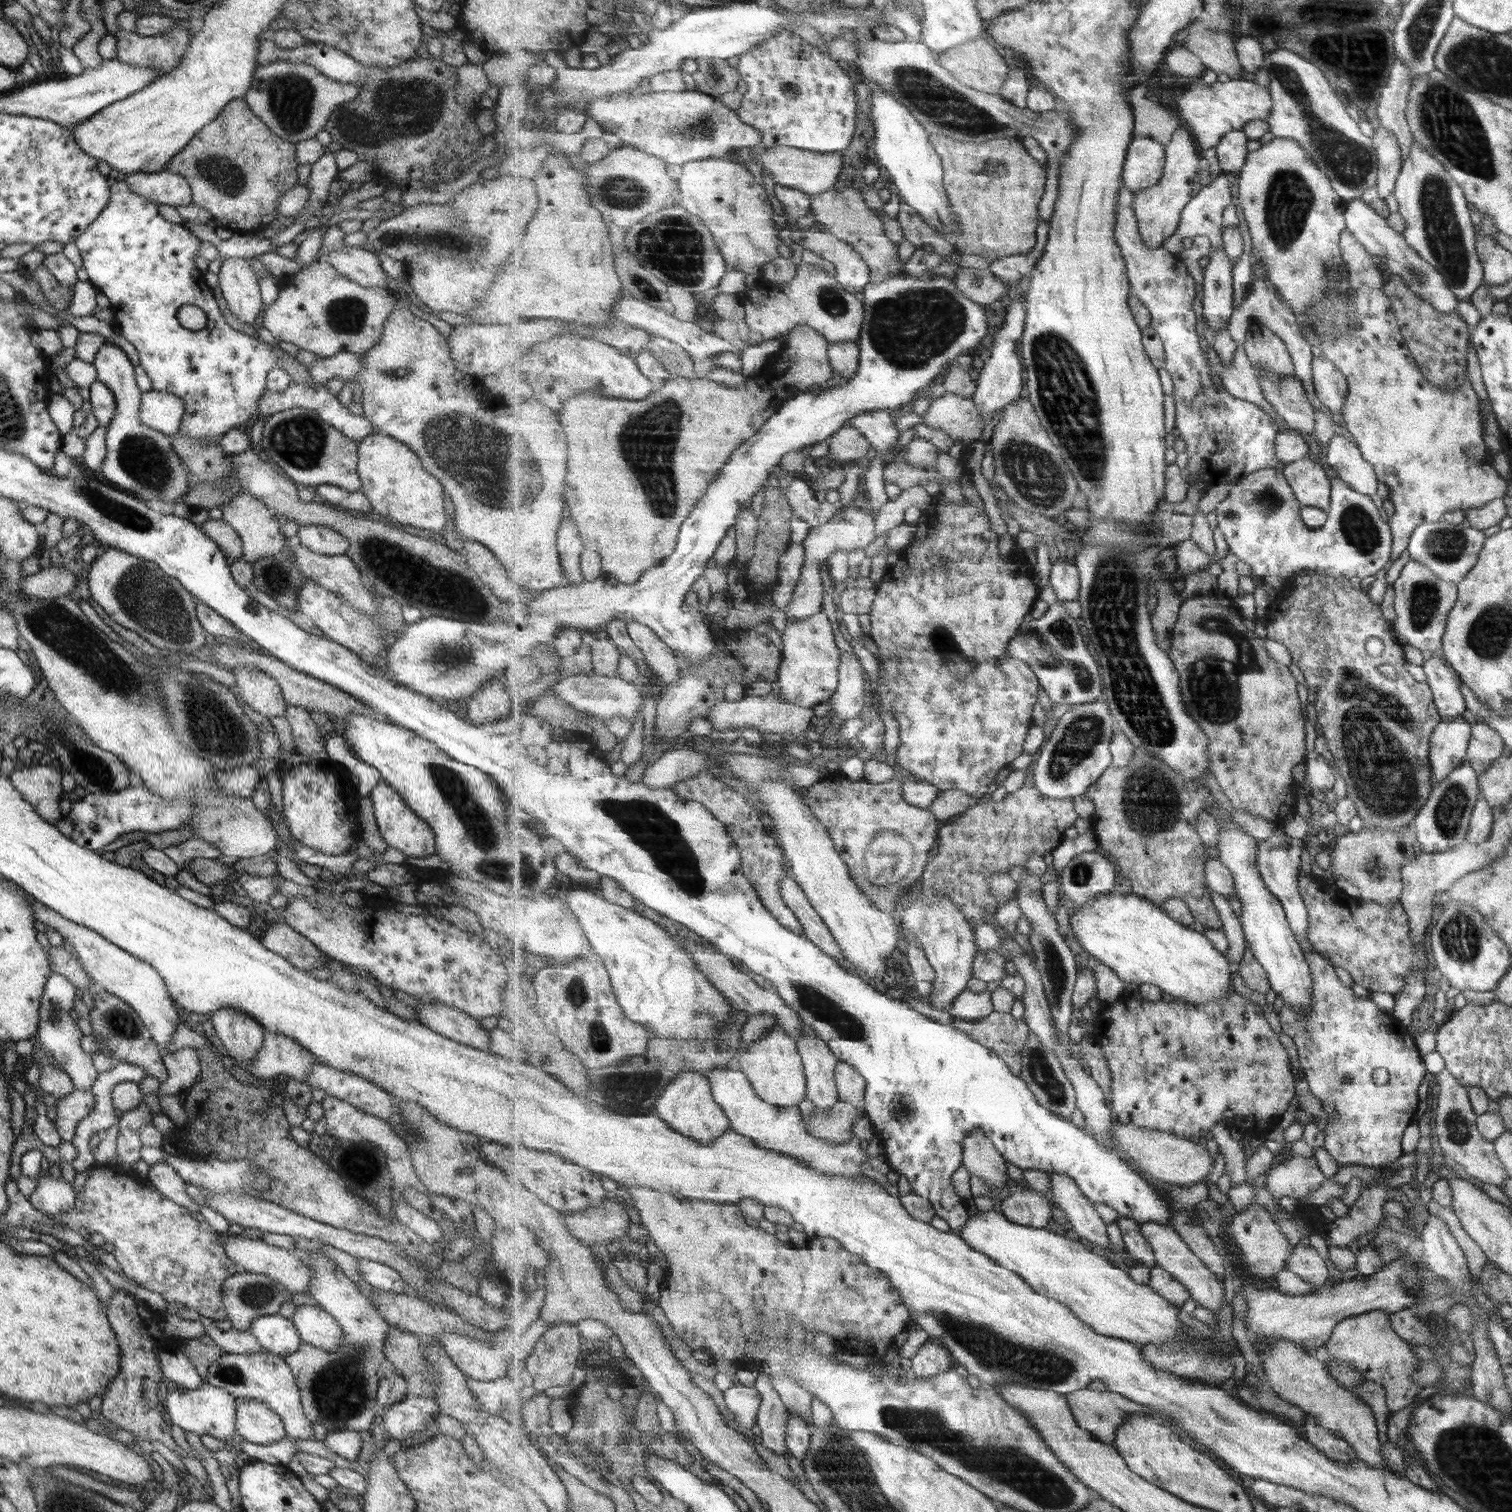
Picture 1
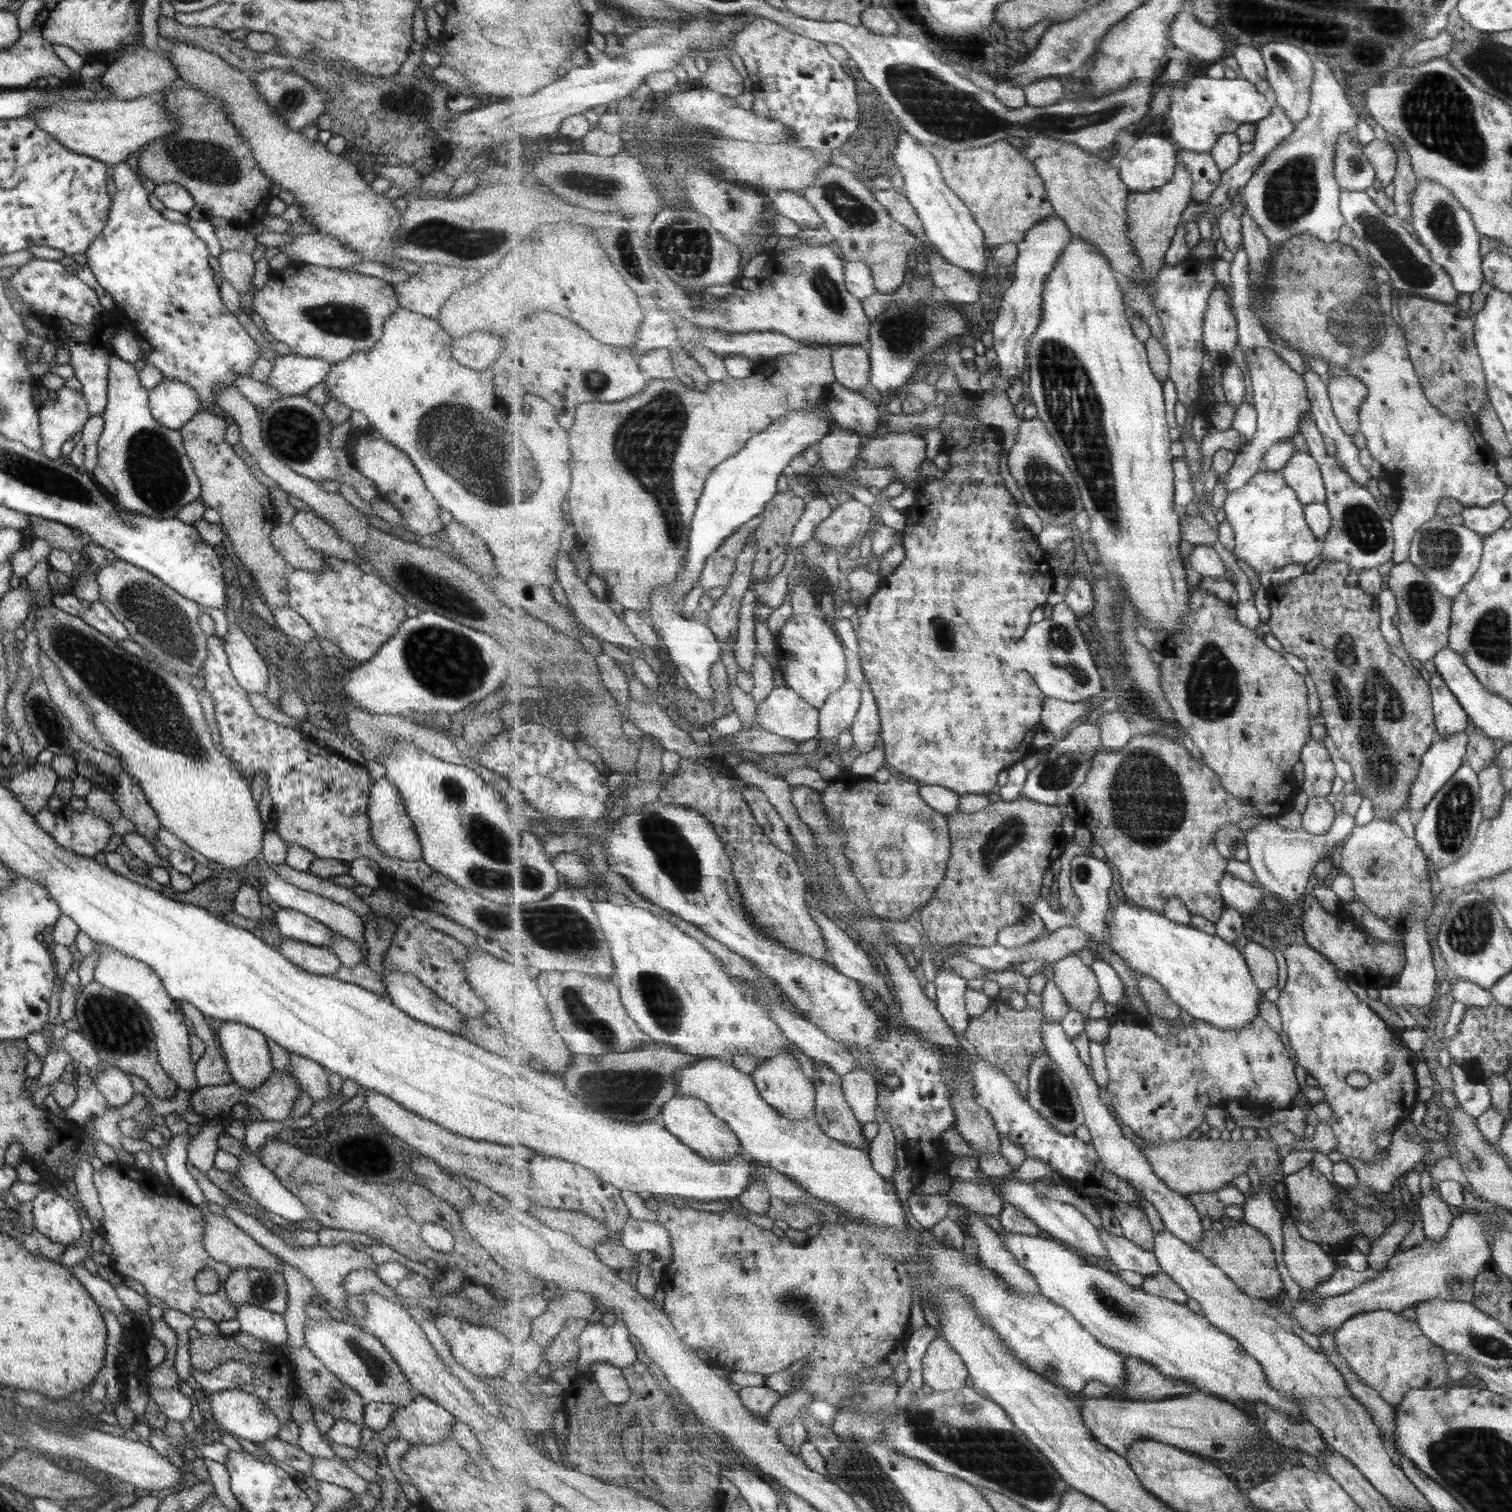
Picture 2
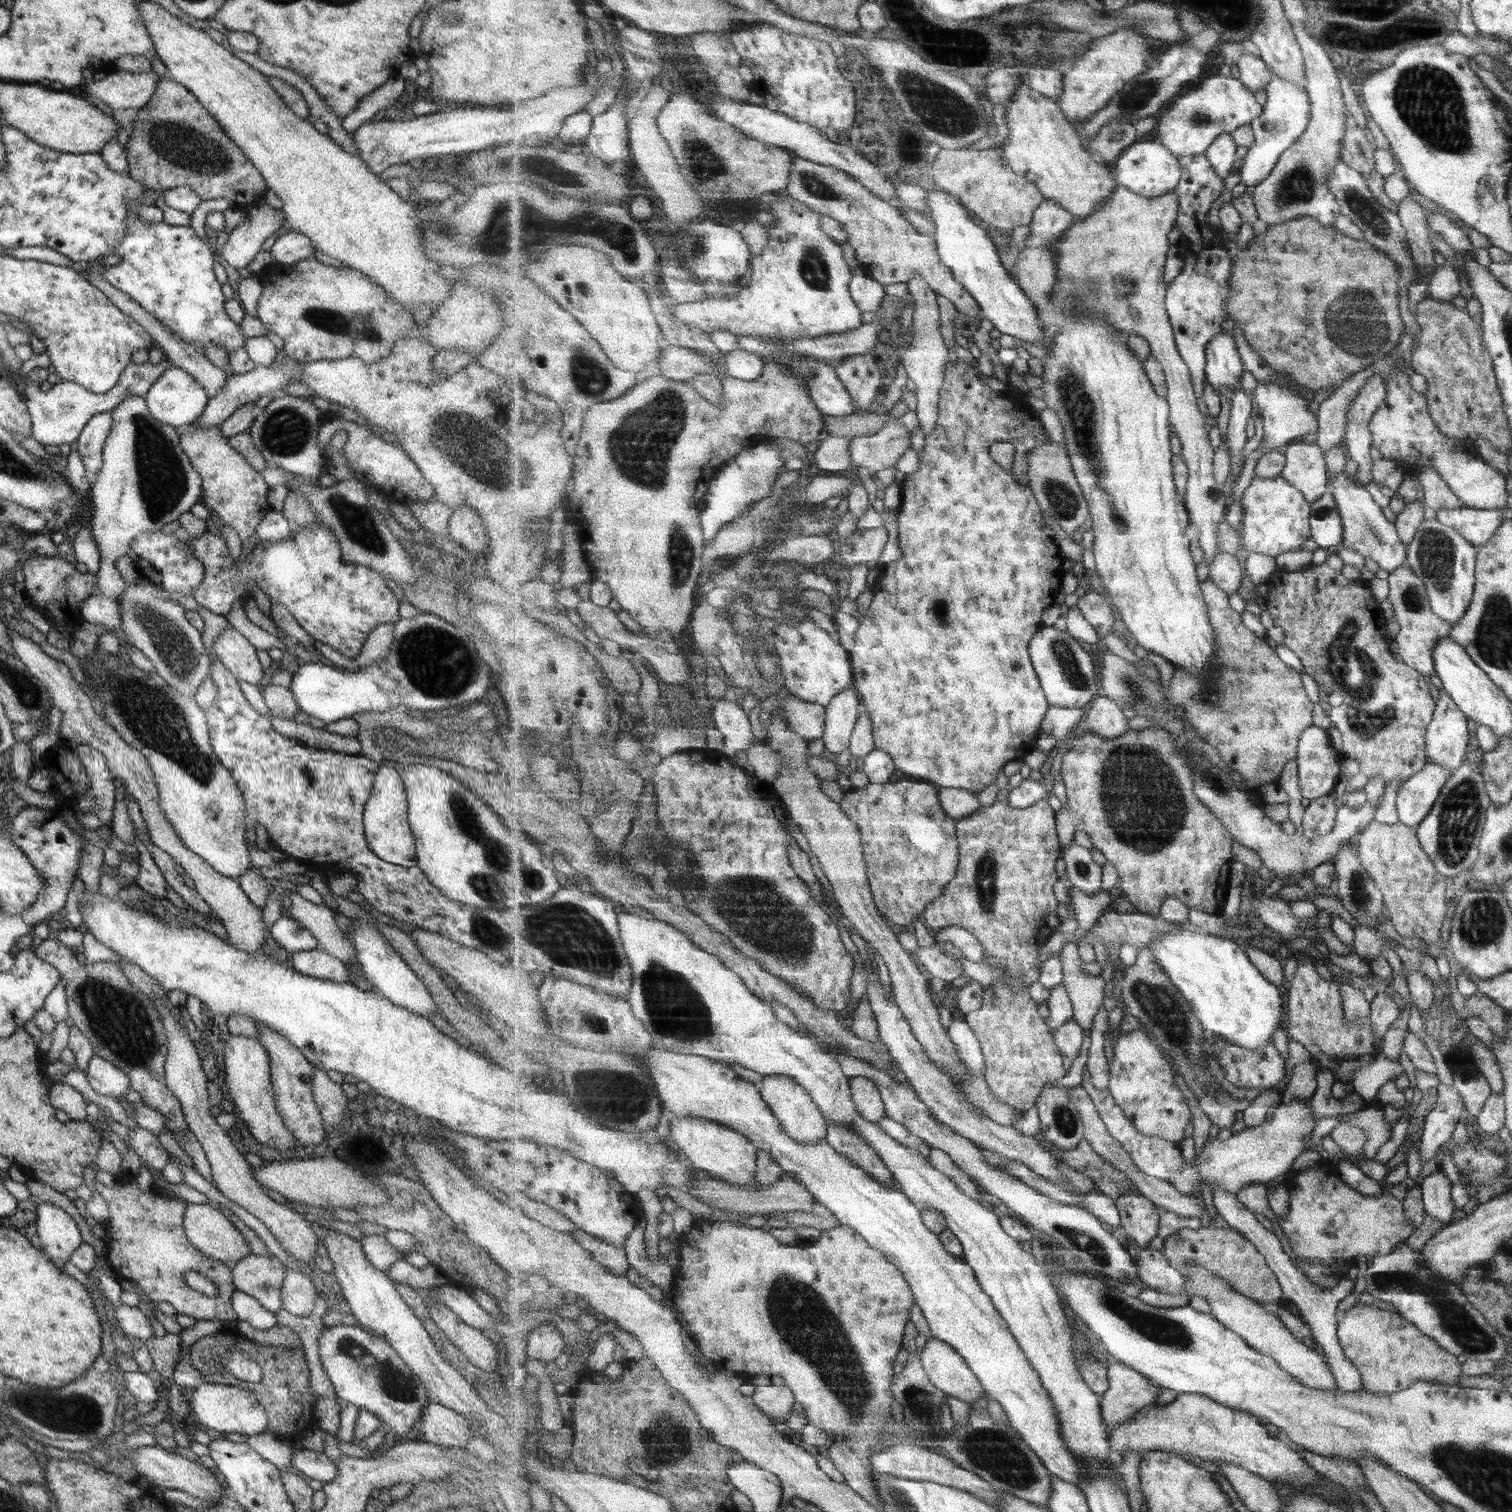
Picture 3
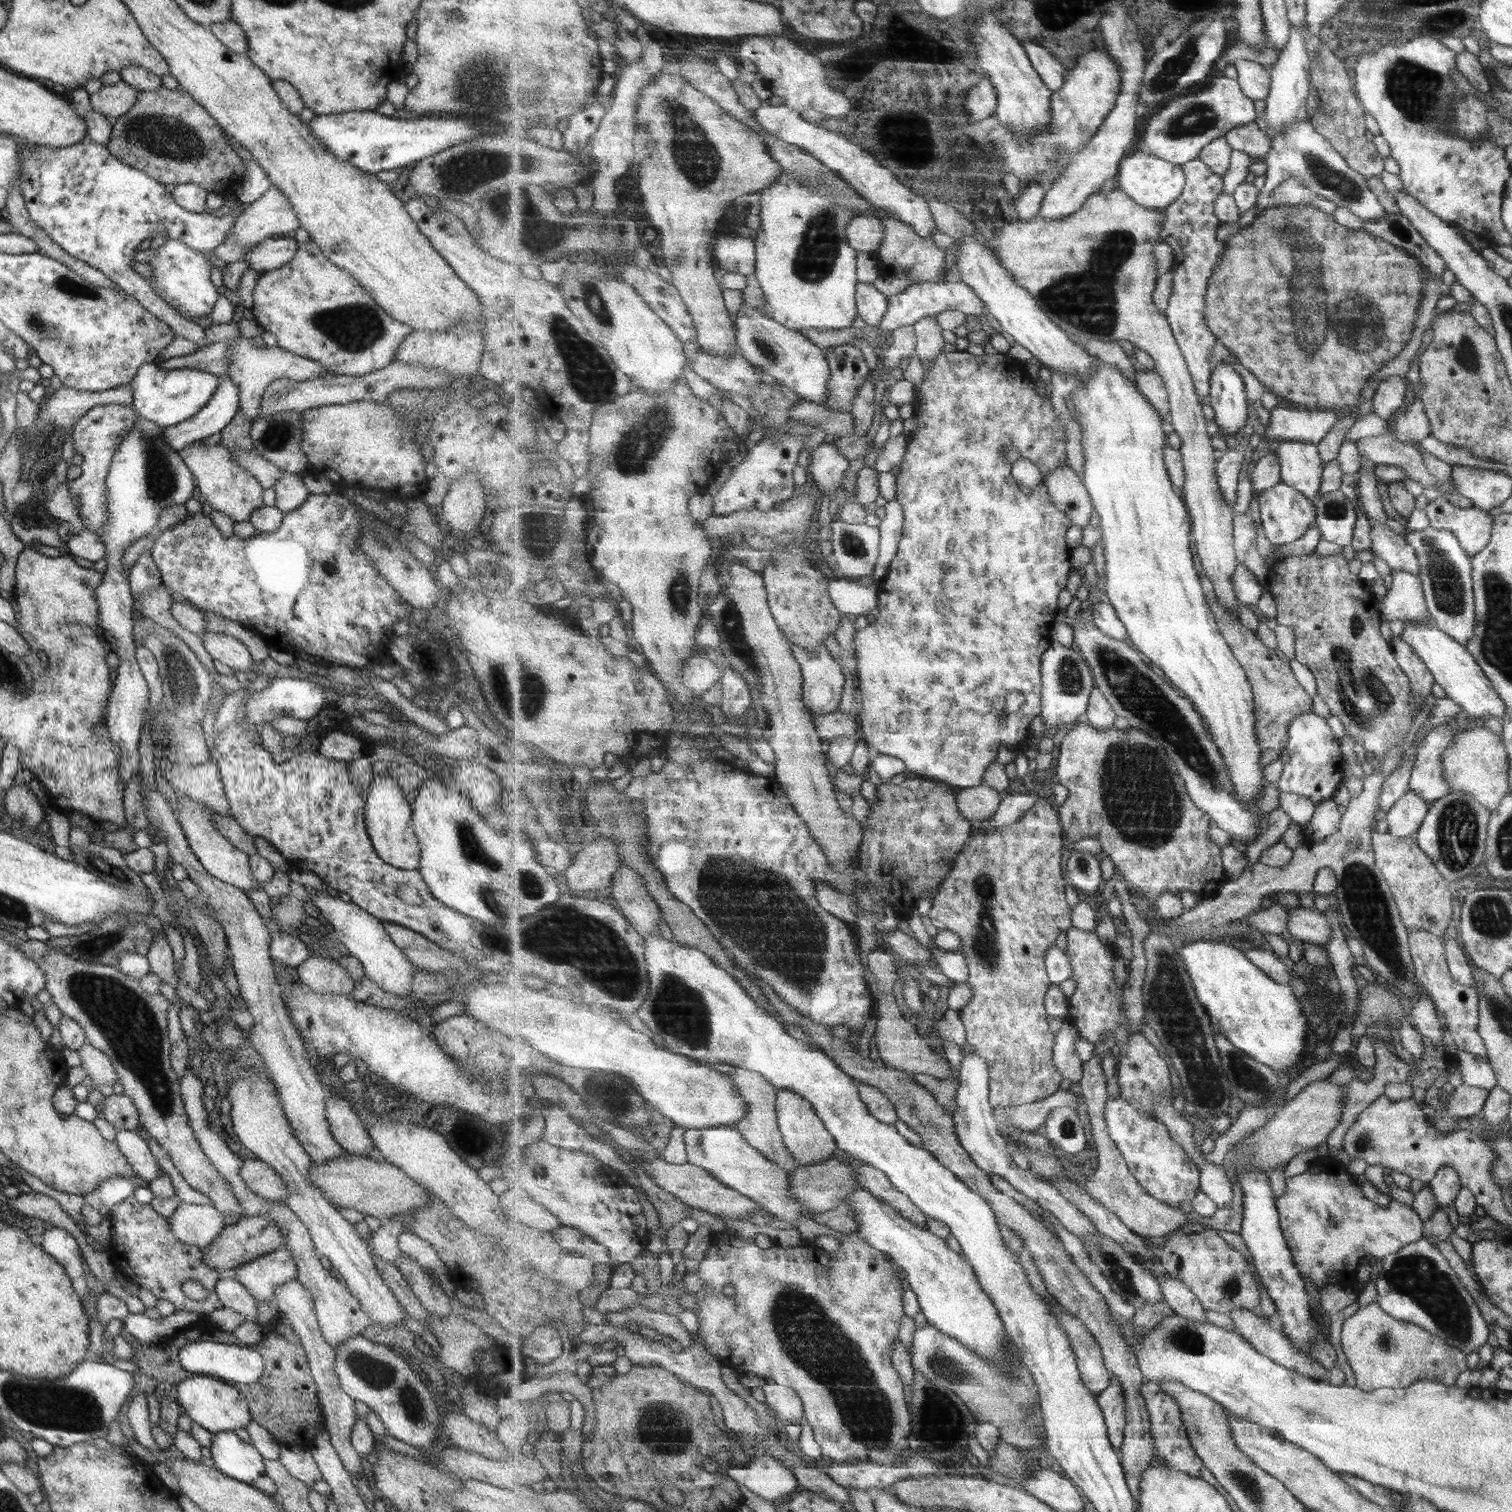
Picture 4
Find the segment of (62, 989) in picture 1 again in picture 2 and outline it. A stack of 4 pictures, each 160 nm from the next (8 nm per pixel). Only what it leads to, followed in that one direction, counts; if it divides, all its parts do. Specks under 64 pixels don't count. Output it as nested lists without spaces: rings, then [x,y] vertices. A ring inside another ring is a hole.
[[[81,1071],[77,1077],[76,1097],[69,1108],[64,1109],[65,1118],[75,1126],[83,1129],[87,1116],[99,1116],[106,1110],[106,1100],[96,1089],[93,1073]]]

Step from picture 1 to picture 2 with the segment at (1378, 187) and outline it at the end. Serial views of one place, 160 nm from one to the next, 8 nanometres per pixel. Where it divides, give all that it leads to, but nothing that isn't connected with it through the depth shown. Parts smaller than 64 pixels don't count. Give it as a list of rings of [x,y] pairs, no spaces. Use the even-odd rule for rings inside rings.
[[[1373,139],[1362,147],[1363,154],[1373,167],[1376,180],[1384,188],[1392,184],[1392,178],[1396,169],[1396,152],[1394,146],[1386,139]]]

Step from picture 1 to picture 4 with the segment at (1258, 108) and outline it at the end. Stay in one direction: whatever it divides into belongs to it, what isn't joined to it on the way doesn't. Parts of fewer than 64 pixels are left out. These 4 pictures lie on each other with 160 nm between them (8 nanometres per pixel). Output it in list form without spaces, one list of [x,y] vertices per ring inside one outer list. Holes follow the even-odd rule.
[[[1223,75],[1198,93],[1174,98],[1147,119],[1138,150],[1183,166],[1197,159],[1211,141],[1225,137],[1236,126],[1259,121],[1259,116],[1255,112],[1255,102],[1244,93],[1238,79]]]

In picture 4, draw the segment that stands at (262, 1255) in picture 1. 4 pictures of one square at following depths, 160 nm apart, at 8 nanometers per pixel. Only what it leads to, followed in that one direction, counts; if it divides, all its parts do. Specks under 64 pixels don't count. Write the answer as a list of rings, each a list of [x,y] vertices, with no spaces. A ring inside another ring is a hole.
[[[181,1203],[168,1220],[171,1235],[177,1241],[202,1251],[225,1228],[223,1217],[210,1205]]]

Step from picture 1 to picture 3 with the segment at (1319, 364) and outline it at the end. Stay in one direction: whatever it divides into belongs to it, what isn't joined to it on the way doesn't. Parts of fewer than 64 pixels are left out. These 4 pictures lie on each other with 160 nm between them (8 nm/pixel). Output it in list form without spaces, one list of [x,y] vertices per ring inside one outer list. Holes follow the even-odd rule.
[[[1375,374],[1368,378],[1348,406],[1343,443],[1347,449],[1347,457],[1357,462],[1357,473],[1352,479],[1360,486],[1372,482],[1372,459],[1369,455],[1372,442],[1367,435],[1367,424],[1385,399],[1384,378]]]

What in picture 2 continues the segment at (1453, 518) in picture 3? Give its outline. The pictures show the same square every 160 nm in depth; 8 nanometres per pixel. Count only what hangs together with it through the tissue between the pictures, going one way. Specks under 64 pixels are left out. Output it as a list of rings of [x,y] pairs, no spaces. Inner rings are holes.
[[[1500,500],[1492,502],[1485,508],[1478,506],[1462,507],[1460,512],[1462,526],[1477,533],[1480,538],[1500,529],[1501,524],[1509,515],[1510,513]]]

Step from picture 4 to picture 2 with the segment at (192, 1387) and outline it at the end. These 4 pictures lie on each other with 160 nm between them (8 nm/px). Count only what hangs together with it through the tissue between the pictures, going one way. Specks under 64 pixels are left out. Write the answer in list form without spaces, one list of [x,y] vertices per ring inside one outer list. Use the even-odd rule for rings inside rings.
[[[225,1389],[213,1391],[209,1395],[209,1410],[214,1421],[227,1432],[235,1434],[246,1446],[256,1442],[263,1442],[276,1436],[277,1431],[281,1428],[279,1421],[273,1414],[273,1411],[261,1402],[255,1395],[245,1393],[237,1389]]]

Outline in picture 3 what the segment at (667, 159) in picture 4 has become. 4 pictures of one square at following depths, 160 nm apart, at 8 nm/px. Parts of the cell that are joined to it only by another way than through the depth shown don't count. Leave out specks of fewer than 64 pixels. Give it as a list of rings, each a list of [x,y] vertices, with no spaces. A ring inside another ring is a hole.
[[[683,89],[683,92],[675,94],[656,118],[656,123],[662,136],[668,140],[678,163],[681,164],[681,170],[689,174],[688,181],[693,182],[697,193],[701,195],[706,208],[703,216],[717,217],[723,204],[727,205],[729,200],[749,200],[767,193],[781,194],[788,188],[792,177],[792,160],[796,157],[793,151],[751,138],[736,126],[719,118],[709,104],[704,106],[698,102],[689,90]]]

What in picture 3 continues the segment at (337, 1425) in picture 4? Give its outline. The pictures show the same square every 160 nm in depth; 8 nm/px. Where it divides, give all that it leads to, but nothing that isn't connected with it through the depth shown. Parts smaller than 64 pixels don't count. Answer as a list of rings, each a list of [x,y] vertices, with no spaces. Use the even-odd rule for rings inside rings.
[[[286,1269],[281,1287],[281,1312],[305,1317],[311,1313],[317,1298],[309,1277],[300,1270]]]

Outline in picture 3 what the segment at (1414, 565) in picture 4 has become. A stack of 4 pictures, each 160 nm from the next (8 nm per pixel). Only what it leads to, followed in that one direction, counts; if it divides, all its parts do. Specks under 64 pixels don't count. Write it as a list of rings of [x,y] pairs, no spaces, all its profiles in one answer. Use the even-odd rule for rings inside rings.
[[[1343,472],[1328,477],[1328,482],[1328,489],[1336,502],[1342,520],[1343,548],[1349,548],[1363,558],[1371,558],[1378,564],[1378,568],[1388,573],[1404,564],[1406,546],[1402,545],[1394,524],[1383,517],[1381,508],[1371,499],[1369,493]]]

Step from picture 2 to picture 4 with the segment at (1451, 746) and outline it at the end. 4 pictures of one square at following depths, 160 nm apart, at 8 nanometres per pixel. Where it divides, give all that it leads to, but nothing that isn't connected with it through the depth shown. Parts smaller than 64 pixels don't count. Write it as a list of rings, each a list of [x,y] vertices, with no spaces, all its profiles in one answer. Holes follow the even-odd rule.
[[[1410,790],[1405,791],[1386,813],[1387,833],[1393,836],[1412,836],[1426,816],[1430,803]]]

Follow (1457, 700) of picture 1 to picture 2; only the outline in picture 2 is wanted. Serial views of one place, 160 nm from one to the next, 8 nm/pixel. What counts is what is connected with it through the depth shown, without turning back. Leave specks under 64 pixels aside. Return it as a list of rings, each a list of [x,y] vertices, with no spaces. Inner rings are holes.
[[[1435,671],[1429,676],[1427,686],[1437,738],[1449,737],[1449,734],[1463,731],[1468,721],[1465,712],[1457,704],[1457,700],[1447,689],[1437,672]]]

